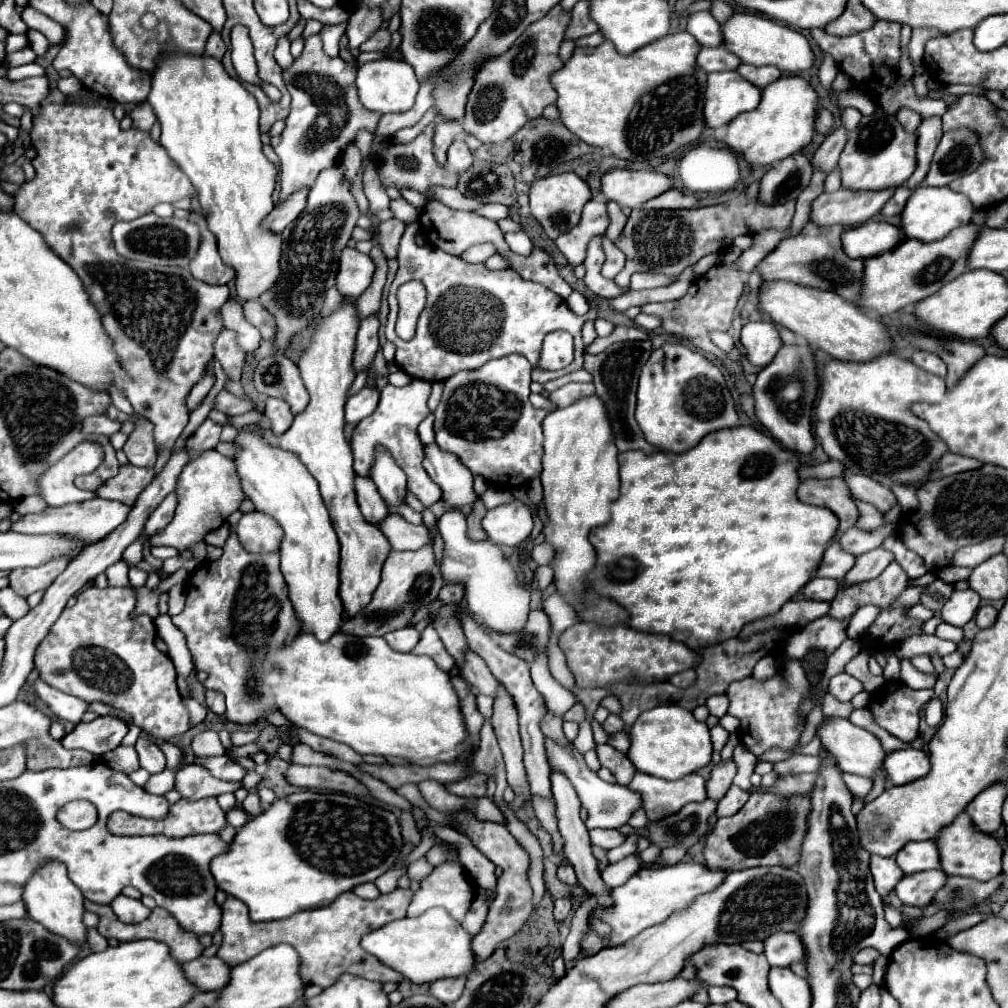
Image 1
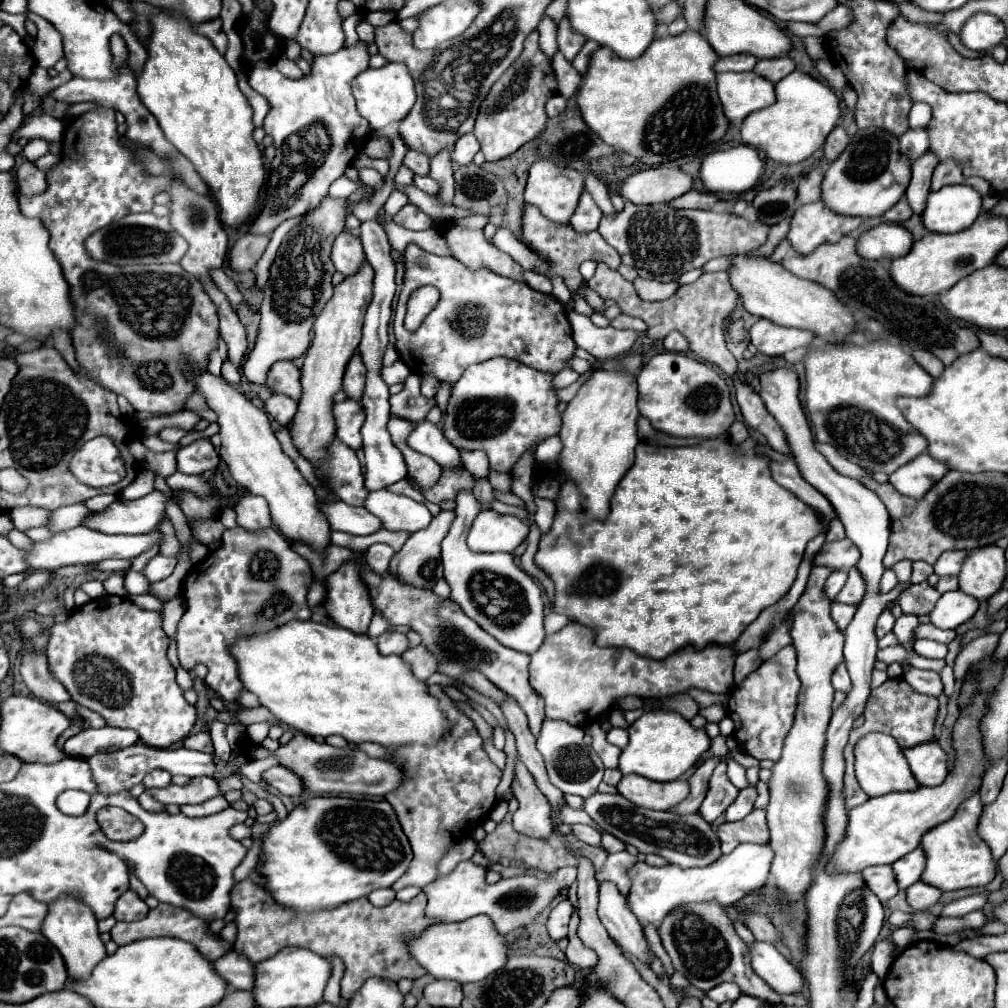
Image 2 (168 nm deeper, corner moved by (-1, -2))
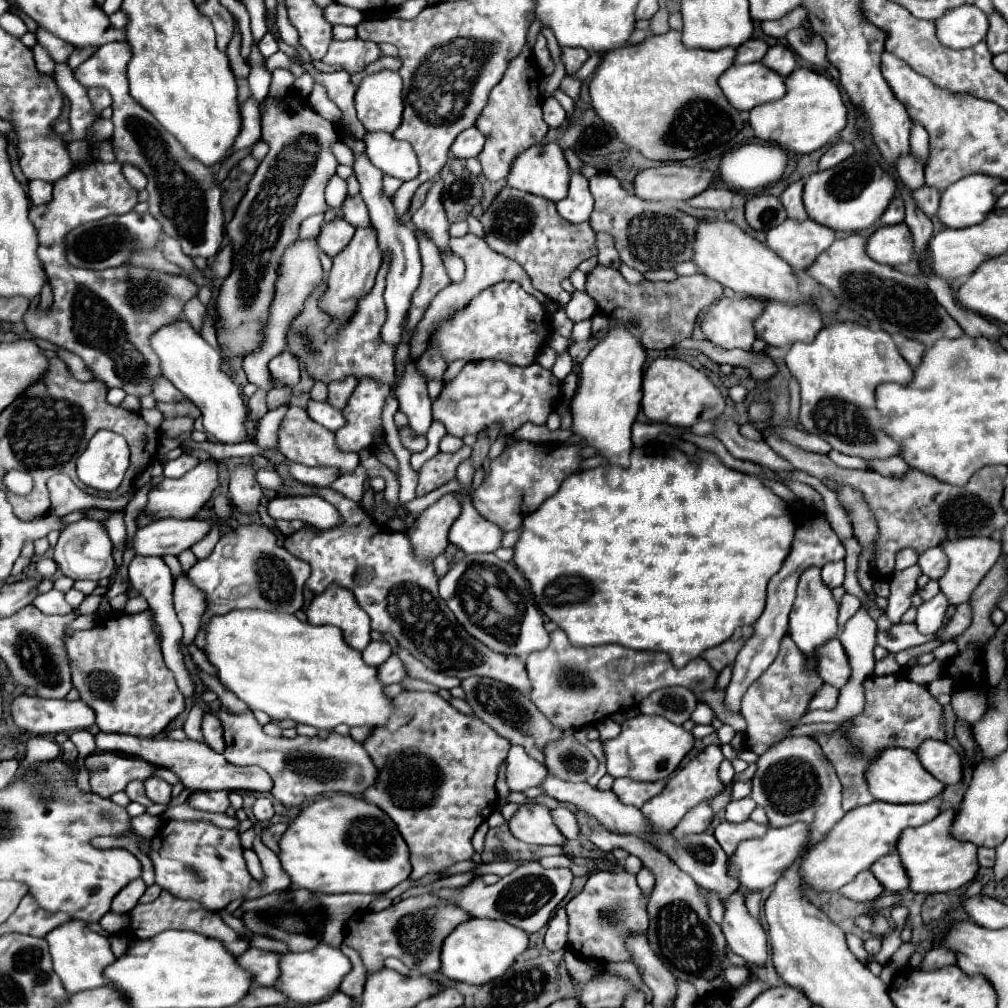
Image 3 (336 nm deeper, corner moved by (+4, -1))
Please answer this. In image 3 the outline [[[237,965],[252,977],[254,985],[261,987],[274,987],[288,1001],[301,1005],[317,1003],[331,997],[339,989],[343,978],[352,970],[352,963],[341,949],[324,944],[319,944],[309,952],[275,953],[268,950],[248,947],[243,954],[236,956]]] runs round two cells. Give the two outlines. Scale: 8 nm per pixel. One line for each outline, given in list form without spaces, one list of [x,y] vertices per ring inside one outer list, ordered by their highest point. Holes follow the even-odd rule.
[[[320,940],[319,944],[309,952],[287,951],[287,953],[280,954],[280,975],[274,988],[287,997],[288,1001],[301,1005],[317,1003],[338,991],[343,978],[352,970],[351,965],[349,958],[341,952],[341,949],[324,944]]]
[[[248,947],[236,956],[237,965],[252,977],[254,985],[274,987],[280,975],[280,954],[268,950]]]

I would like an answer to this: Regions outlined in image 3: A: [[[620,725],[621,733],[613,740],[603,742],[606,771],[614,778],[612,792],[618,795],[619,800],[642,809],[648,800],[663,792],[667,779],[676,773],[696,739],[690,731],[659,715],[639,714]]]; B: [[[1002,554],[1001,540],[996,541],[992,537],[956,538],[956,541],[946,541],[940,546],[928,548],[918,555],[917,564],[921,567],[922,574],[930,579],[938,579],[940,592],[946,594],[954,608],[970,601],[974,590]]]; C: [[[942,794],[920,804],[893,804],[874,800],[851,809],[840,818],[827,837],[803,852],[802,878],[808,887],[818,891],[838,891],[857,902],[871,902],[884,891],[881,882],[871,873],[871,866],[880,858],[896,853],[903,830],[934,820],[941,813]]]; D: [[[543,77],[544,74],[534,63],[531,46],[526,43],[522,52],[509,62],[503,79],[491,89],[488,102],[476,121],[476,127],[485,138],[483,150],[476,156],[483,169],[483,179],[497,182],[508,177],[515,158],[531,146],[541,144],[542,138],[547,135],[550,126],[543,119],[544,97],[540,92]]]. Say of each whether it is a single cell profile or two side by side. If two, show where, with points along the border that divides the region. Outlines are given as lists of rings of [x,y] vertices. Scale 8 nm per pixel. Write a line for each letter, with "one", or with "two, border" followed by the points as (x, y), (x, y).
A: two, border (614, 779), (627, 776), (641, 781), (666, 780)
B: two, border (940, 546), (946, 556), (947, 566), (937, 578)
C: two, border (869, 869), (862, 869), (837, 890)
D: one

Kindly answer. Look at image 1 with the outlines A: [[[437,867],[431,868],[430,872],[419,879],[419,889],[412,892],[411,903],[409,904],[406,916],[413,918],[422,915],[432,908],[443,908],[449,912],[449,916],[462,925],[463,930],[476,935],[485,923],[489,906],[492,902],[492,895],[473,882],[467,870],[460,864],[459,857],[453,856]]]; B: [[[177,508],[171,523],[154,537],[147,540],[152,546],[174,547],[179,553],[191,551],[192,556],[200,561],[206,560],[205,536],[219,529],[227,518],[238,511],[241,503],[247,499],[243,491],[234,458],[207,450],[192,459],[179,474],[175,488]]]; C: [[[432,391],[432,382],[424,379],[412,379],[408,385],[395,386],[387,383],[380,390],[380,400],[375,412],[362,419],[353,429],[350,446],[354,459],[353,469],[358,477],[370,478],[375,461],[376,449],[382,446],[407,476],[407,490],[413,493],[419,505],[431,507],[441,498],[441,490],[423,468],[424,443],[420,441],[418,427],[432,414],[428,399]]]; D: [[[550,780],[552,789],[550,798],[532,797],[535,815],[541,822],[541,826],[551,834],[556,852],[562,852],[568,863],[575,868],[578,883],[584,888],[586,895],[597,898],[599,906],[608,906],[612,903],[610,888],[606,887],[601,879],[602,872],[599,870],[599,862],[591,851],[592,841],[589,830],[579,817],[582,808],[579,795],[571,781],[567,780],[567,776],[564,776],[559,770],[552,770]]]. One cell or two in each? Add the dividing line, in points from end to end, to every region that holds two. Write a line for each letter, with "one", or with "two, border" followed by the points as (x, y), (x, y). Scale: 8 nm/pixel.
A: one
B: one
C: one
D: two, border (551, 796), (554, 801), (556, 825), (562, 841), (562, 851)

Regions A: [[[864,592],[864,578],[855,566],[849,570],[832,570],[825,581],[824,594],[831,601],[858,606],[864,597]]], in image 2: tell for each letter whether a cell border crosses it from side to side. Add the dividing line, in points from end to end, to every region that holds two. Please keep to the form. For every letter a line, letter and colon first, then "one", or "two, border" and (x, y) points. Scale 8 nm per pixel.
A: two, border (847, 570), (845, 583), (834, 600)

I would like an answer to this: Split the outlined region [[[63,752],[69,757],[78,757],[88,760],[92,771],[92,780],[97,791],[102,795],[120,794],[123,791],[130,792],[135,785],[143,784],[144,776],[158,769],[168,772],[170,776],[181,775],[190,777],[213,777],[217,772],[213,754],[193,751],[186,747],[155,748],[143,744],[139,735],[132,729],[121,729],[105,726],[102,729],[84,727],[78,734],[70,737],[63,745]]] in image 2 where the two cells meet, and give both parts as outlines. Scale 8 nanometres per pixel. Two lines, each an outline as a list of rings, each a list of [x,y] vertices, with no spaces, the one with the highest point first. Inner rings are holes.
[[[105,726],[102,729],[84,727],[70,737],[63,745],[63,752],[69,757],[89,759],[96,752],[109,752],[139,743],[139,735],[132,729]]]
[[[141,741],[119,750],[96,752],[96,755],[92,755],[87,760],[92,771],[92,780],[94,780],[97,791],[102,792],[102,795],[120,794],[123,791],[130,792],[130,789],[135,785],[143,784],[144,776],[156,769],[166,771],[170,776],[185,775],[185,777],[190,777],[190,780],[201,776],[212,778],[218,770],[213,754],[193,751],[183,746],[178,749],[155,748],[143,744]]]

